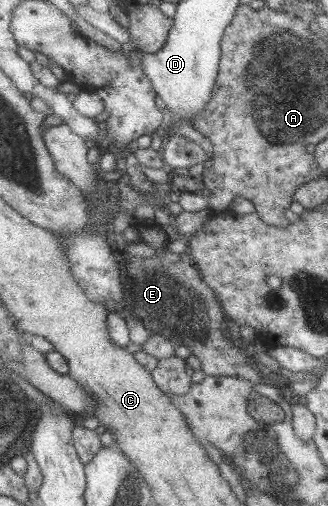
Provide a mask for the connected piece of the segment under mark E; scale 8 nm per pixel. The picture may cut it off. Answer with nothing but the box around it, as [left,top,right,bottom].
[119,220,263,383]

